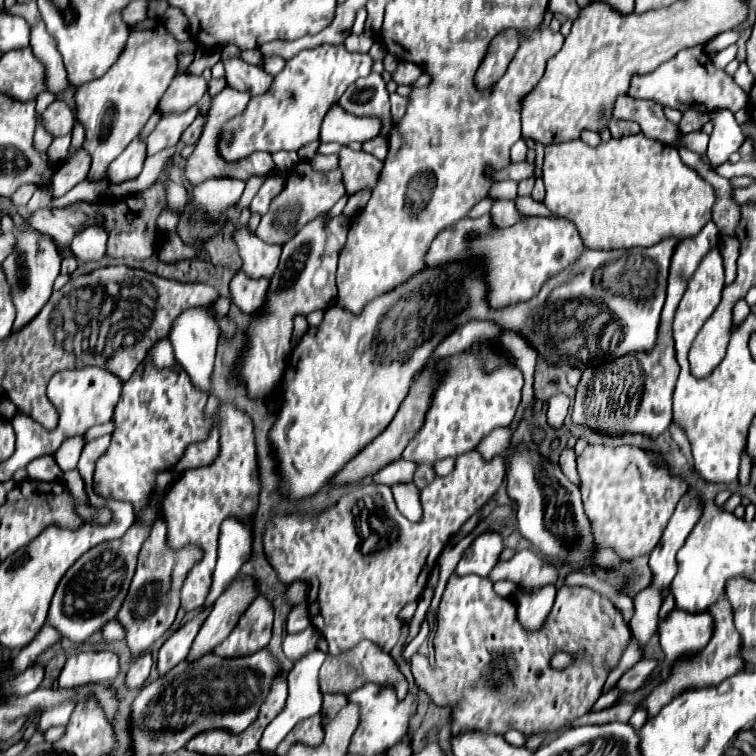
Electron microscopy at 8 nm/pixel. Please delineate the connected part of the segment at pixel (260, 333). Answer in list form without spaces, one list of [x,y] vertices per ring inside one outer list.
[[[327,215],[317,217],[295,237],[291,237],[287,245],[283,245],[281,263],[269,283],[265,311],[259,317],[253,317],[253,323],[249,325],[249,349],[239,365],[239,375],[247,381],[249,397],[267,397],[275,381],[279,381],[283,375],[287,357],[291,353],[295,315],[307,315],[315,309],[327,309],[335,303],[337,257],[345,245],[349,219],[339,215],[337,219],[331,219],[329,225],[325,225],[325,217]]]

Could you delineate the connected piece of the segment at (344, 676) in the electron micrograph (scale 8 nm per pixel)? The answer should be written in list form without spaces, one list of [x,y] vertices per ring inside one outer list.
[[[357,643],[353,649],[337,655],[337,657],[327,657],[321,671],[319,671],[319,689],[321,693],[343,693],[349,695],[355,691],[355,687],[363,687],[363,683],[389,683],[391,687],[397,687],[397,697],[402,701],[407,695],[407,681],[401,675],[397,663],[389,657],[389,653],[381,651],[373,643]]]

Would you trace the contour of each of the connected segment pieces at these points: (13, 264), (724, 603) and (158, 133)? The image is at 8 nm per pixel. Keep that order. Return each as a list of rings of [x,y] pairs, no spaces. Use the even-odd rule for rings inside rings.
[[[15,231],[15,235],[19,237],[17,249],[15,253],[11,253],[5,263],[5,275],[7,281],[13,289],[13,303],[17,307],[17,319],[13,325],[13,331],[19,331],[19,327],[25,327],[29,323],[29,319],[35,319],[35,315],[43,309],[43,305],[47,303],[47,299],[51,297],[53,291],[53,283],[59,275],[59,265],[61,265],[61,257],[57,253],[55,243],[51,241],[49,235],[43,235],[39,231]]]
[[[721,599],[719,603],[715,603],[711,609],[711,615],[715,617],[715,633],[709,641],[709,645],[699,653],[695,655],[693,659],[689,661],[683,661],[679,663],[679,667],[675,665],[673,671],[671,671],[671,677],[659,685],[655,685],[655,689],[651,691],[651,695],[641,703],[643,707],[647,707],[649,711],[649,717],[657,715],[657,711],[667,705],[667,699],[673,699],[677,697],[679,693],[683,693],[687,687],[707,687],[707,685],[717,685],[721,683],[723,679],[743,671],[743,659],[739,657],[739,649],[741,649],[741,637],[733,625],[733,611],[731,611],[731,605],[727,599]]]
[[[189,107],[183,113],[167,113],[159,125],[151,131],[151,135],[145,139],[147,143],[147,155],[155,155],[165,147],[173,147],[179,143],[181,133],[193,123],[193,119],[197,117],[199,107]]]

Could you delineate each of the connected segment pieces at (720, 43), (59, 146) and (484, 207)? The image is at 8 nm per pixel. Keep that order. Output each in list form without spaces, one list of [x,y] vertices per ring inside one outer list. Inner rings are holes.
[[[727,31],[727,33],[717,35],[717,37],[715,37],[711,43],[707,43],[705,47],[711,47],[711,51],[721,51],[721,49],[737,43],[737,39],[739,39],[739,33],[737,33],[737,31]]]
[[[59,135],[59,137],[53,139],[53,143],[49,145],[49,151],[47,151],[53,165],[57,165],[57,163],[61,163],[65,159],[69,147],[71,147],[71,135]]]
[[[489,197],[483,198],[471,209],[471,211],[467,214],[466,217],[477,219],[483,216],[484,214],[489,213],[493,203],[494,200],[492,200],[491,198]]]

